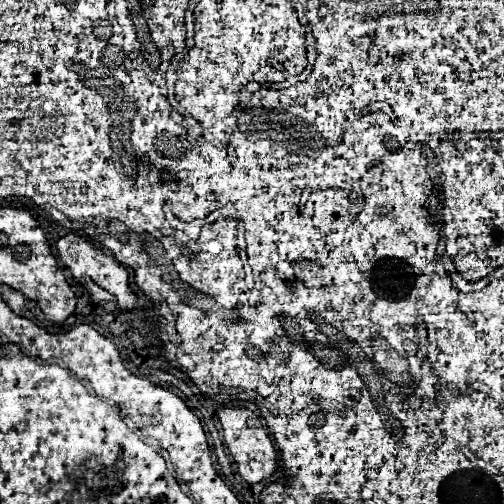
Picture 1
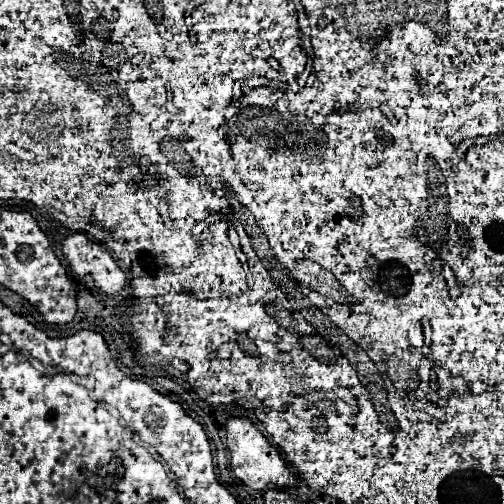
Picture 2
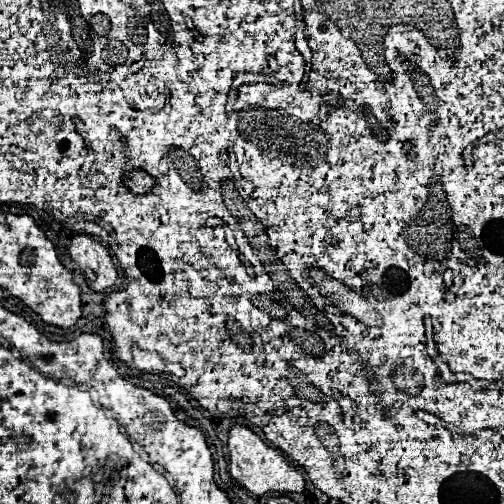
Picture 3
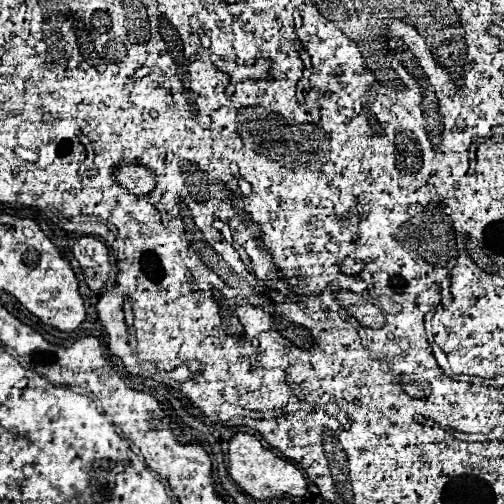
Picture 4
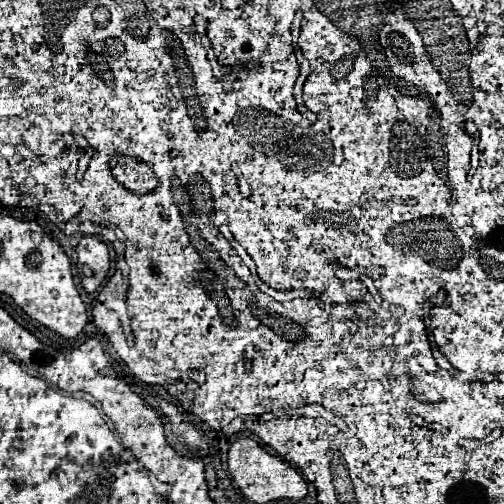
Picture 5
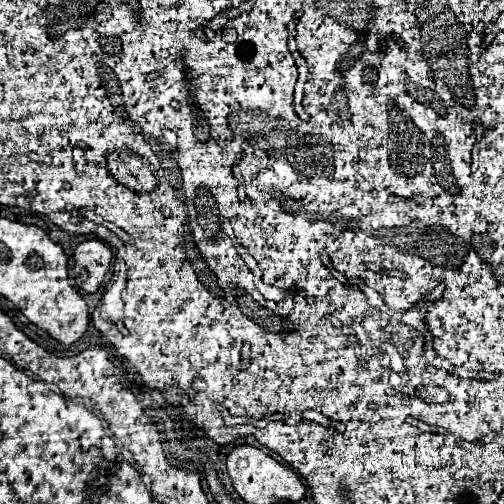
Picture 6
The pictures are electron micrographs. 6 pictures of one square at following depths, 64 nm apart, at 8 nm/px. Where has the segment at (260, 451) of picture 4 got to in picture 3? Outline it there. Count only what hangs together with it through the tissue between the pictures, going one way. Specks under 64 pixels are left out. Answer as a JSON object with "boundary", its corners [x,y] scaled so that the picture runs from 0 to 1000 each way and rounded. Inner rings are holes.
{"boundary":[[[460,845],[452,861],[452,893],[456,893],[456,944],[496,972],[504,984],[536,980],[536,976],[603,976],[603,948],[599,940],[563,909],[556,893],[532,885],[508,857],[492,845]]]}

